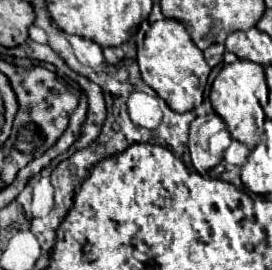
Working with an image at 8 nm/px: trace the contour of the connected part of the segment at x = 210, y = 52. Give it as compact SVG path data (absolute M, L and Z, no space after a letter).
M213 44L203 54L205 54L205 60L207 60L209 66L217 66L223 60L223 52L225 52L223 44Z

